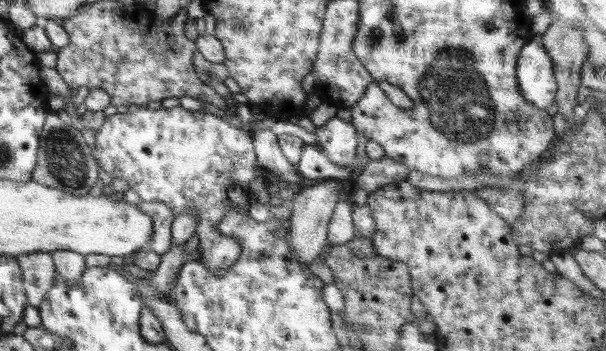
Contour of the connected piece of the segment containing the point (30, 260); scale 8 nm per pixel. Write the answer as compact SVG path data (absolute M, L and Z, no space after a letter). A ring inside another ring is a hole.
M34 252L16 257L23 289L29 305L38 309L47 289L54 284L56 267L49 252Z

